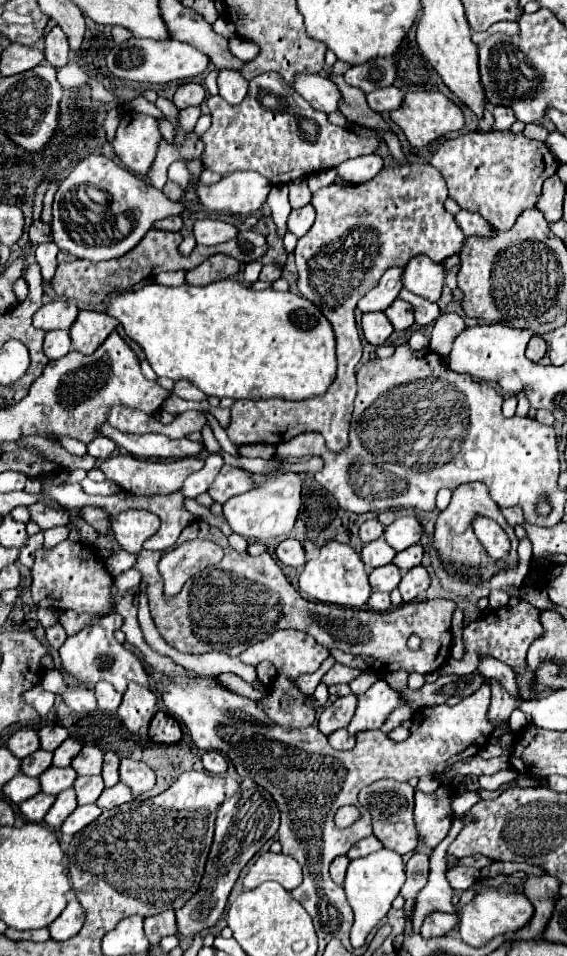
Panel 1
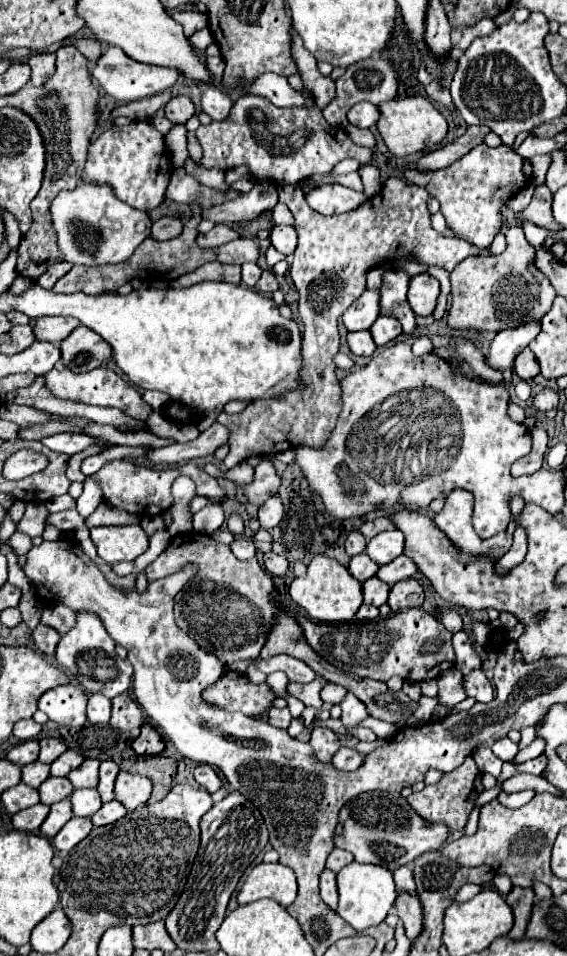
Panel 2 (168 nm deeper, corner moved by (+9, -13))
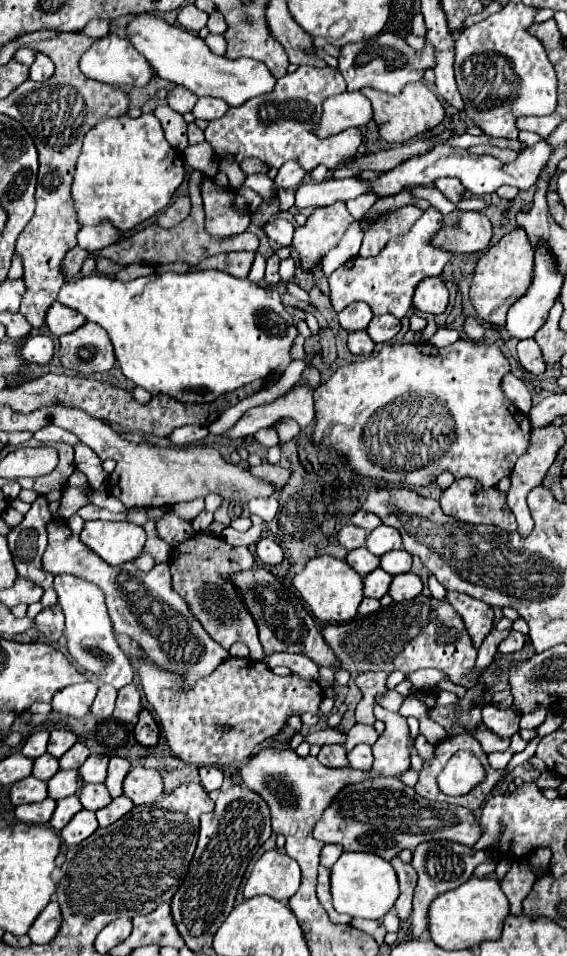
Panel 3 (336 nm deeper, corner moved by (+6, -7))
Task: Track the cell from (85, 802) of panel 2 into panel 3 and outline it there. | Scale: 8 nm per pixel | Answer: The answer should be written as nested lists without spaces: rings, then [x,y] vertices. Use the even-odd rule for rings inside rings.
[[[103,783],[101,785],[85,785],[79,793],[79,799],[81,799],[83,807],[89,811],[99,811],[101,807],[107,807],[113,801]]]

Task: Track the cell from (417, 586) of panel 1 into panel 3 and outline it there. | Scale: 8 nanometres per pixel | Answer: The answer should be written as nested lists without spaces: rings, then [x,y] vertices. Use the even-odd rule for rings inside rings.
[[[403,573],[403,575],[395,575],[391,585],[389,585],[389,595],[393,597],[393,601],[405,601],[405,599],[413,599],[421,593],[423,583],[415,573]]]

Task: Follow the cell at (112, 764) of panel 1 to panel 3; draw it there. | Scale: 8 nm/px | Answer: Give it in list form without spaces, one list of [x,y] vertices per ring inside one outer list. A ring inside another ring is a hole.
[[[111,757],[109,773],[107,773],[107,781],[105,781],[111,797],[121,797],[123,795],[123,779],[127,777],[129,771],[131,771],[131,763],[127,759]]]

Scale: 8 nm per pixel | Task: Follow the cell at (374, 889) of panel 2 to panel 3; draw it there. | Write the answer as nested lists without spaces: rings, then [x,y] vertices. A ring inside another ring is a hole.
[[[345,851],[331,867],[331,895],[337,913],[363,919],[383,919],[383,915],[393,907],[397,893],[399,885],[391,863],[375,853]]]

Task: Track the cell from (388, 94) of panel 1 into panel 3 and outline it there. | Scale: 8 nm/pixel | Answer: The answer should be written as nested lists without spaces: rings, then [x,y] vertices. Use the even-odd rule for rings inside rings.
[[[345,91],[323,101],[321,121],[313,127],[313,133],[327,139],[349,127],[365,127],[371,117],[371,101],[361,91]]]

